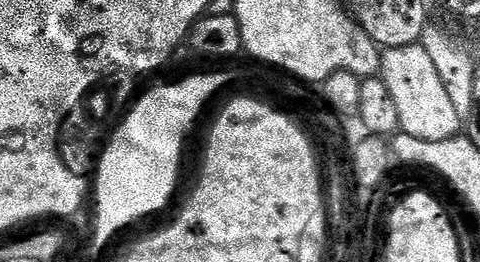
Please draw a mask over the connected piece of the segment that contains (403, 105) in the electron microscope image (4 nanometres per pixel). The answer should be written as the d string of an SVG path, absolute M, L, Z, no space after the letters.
M423 44L383 49L381 76L385 87L389 87L389 95L393 95L393 103L397 103L399 128L402 132L430 141L460 136L461 122L441 83L436 65L429 59L429 52L425 51Z

